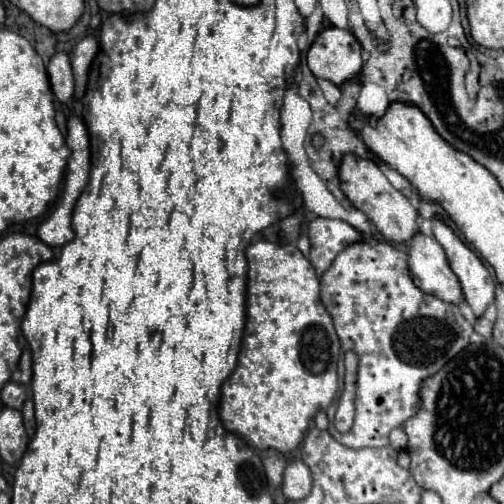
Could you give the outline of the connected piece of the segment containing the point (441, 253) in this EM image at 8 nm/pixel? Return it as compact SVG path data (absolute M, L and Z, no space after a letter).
M417 232L409 240L409 274L413 282L429 294L445 302L459 304L463 300L463 292L457 276L451 272L447 264L445 250L435 242L433 236L425 236Z

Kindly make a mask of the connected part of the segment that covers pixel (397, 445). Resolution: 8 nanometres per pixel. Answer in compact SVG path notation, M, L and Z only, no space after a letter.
M403 428L391 430L389 440L391 440L391 446L393 446L395 450L405 450L405 446L407 446L407 434L403 432Z

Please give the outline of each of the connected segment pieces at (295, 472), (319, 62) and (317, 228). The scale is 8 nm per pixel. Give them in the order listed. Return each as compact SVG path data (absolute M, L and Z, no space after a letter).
M293 460L287 464L283 474L283 494L287 500L305 498L311 492L311 470L303 460Z
M327 26L313 40L307 52L307 64L315 76L341 84L361 70L361 46L349 30Z
M315 218L308 224L308 236L311 244L309 260L321 276L335 256L351 242L357 242L361 236L359 230L349 226L343 220L327 220L327 218Z

